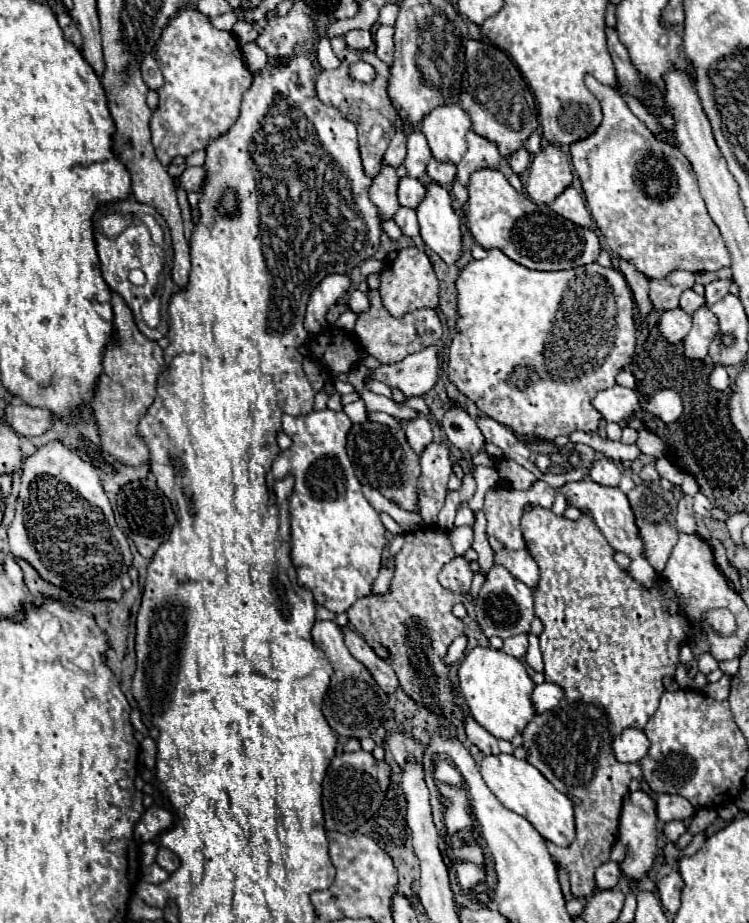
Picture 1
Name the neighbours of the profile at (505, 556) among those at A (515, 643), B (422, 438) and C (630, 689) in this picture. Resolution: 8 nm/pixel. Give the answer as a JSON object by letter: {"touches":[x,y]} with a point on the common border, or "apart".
{"A":"apart","B":"apart","C":{"touches":[536,565]}}

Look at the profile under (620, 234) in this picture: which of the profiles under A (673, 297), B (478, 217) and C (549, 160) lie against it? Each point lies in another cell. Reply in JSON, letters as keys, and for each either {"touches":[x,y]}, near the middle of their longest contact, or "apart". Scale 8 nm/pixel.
{"A":{"touches":[673,271]},"B":{"touches":[600,237]},"C":{"touches":[571,162]}}

